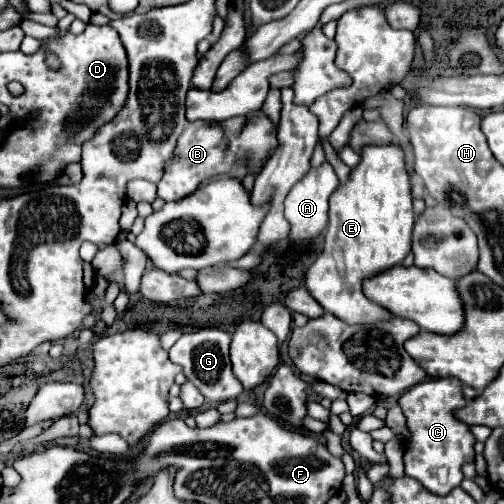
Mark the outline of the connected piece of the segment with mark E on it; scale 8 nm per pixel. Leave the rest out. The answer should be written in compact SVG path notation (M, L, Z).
M395 142L365 146L361 162L351 168L349 180L339 184L329 200L325 246L305 274L309 294L325 312L331 312L347 324L373 324L373 320L387 320L391 314L365 298L361 282L377 272L401 264L411 250L413 224L411 176L405 168L403 148Z

